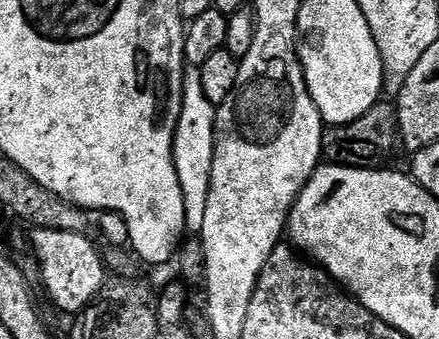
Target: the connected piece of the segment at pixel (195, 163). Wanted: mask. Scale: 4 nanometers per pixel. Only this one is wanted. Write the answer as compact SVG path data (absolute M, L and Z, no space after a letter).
M200 69L184 71L179 87L179 113L177 127L173 132L173 164L178 176L179 188L183 194L185 224L190 231L199 232L203 228L203 212L207 212L207 196L211 188L211 168L215 152L215 120L217 107L203 96Z

